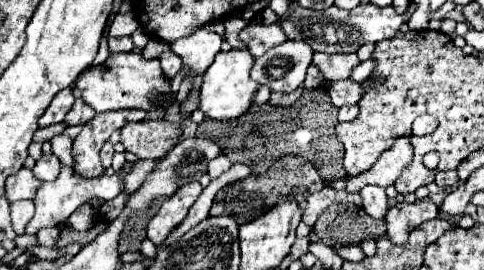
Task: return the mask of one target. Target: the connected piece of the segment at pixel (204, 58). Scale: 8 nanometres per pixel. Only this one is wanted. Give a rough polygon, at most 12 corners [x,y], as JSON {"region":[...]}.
{"region":[[198,29],[172,41],[184,75],[202,75],[220,51],[216,33]]}

